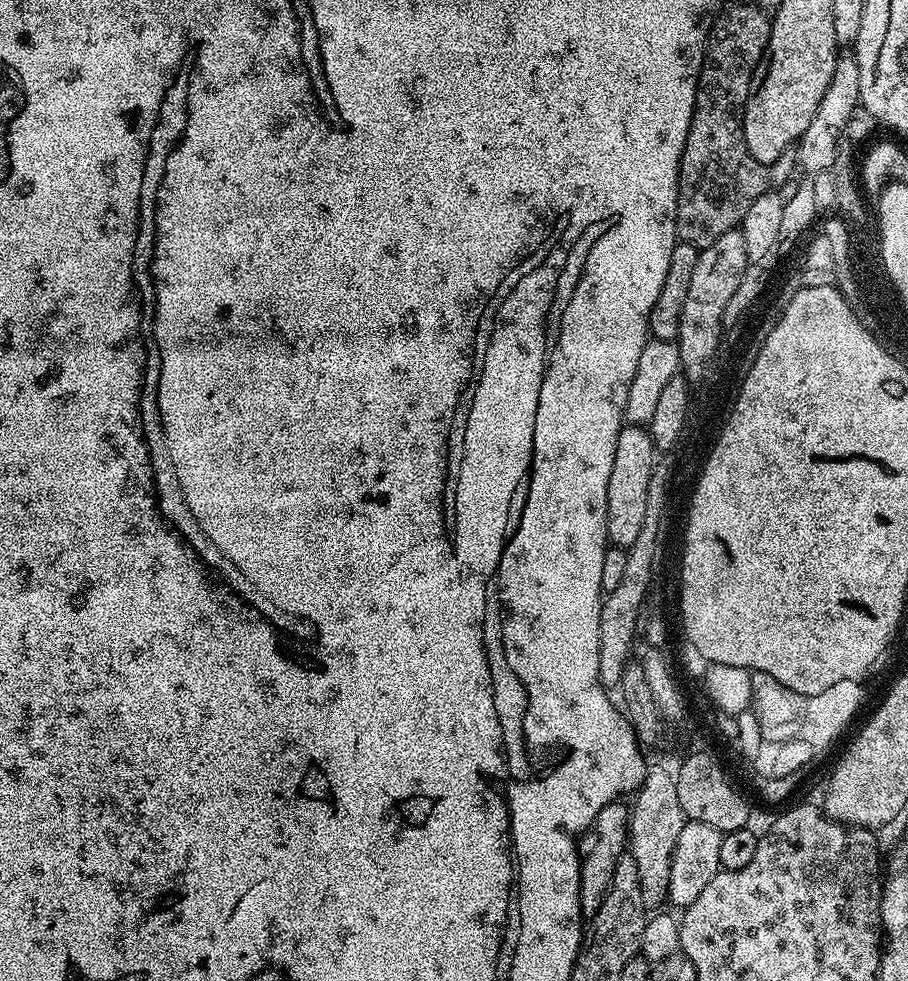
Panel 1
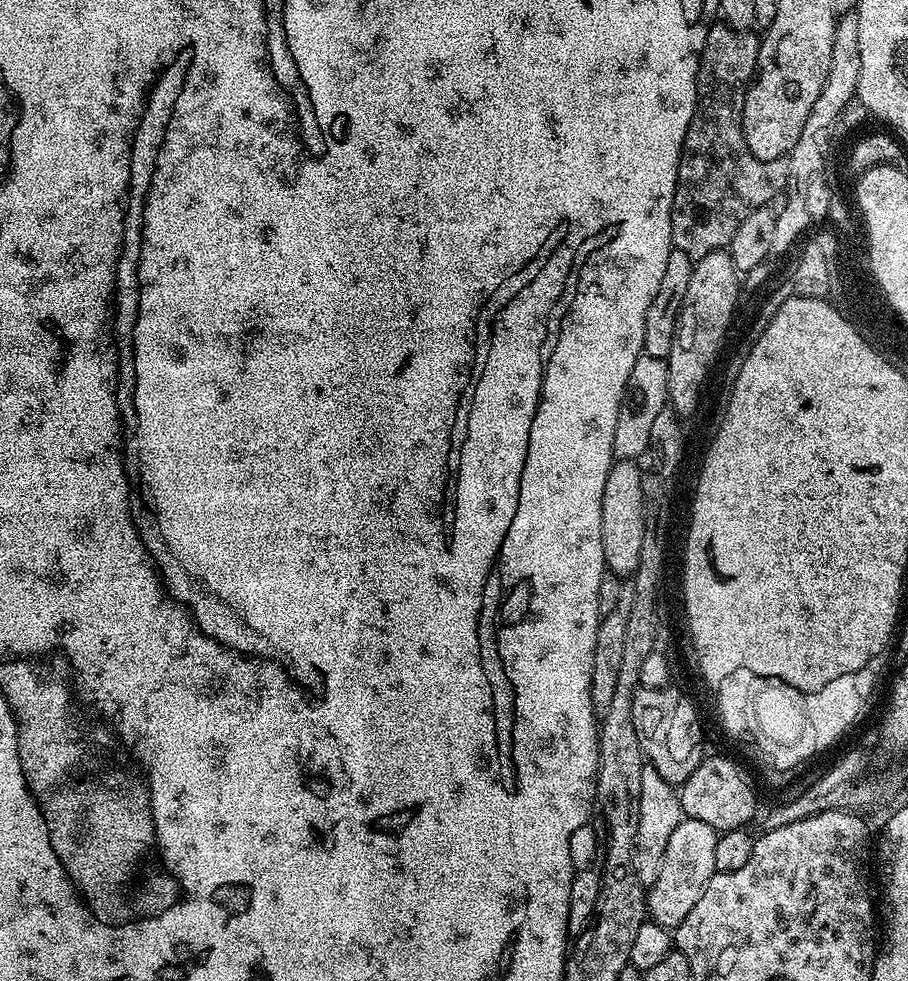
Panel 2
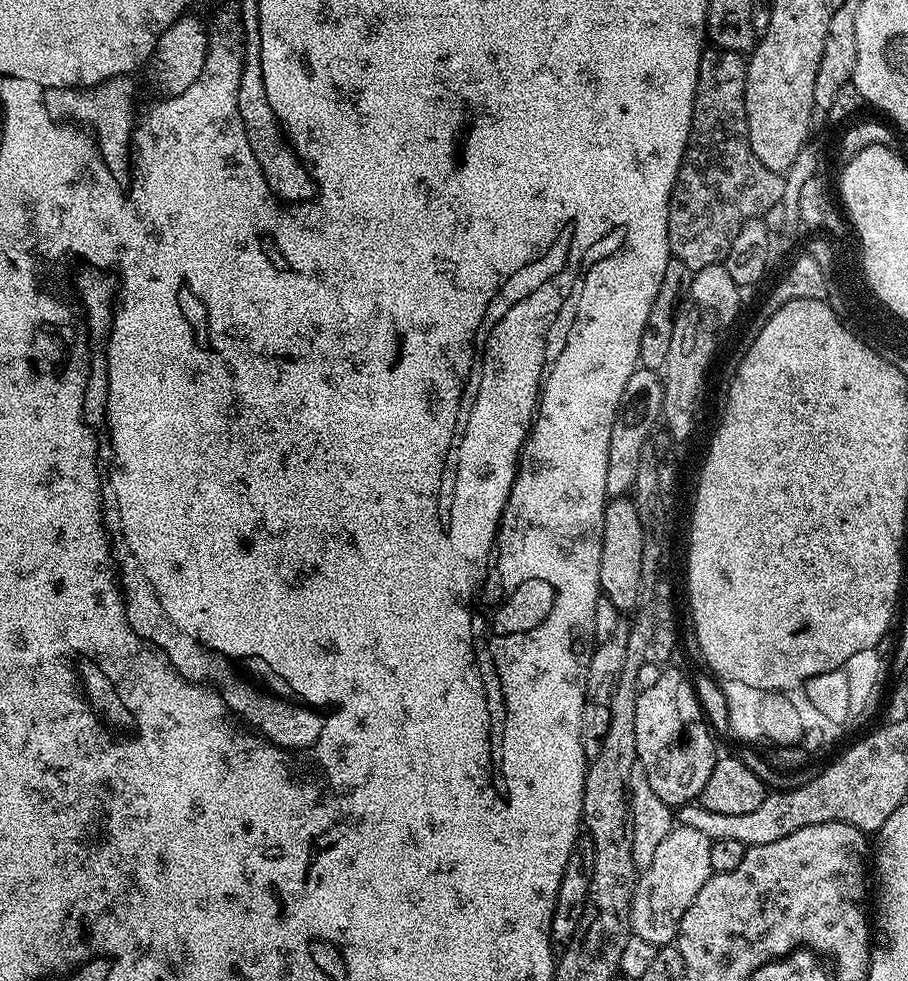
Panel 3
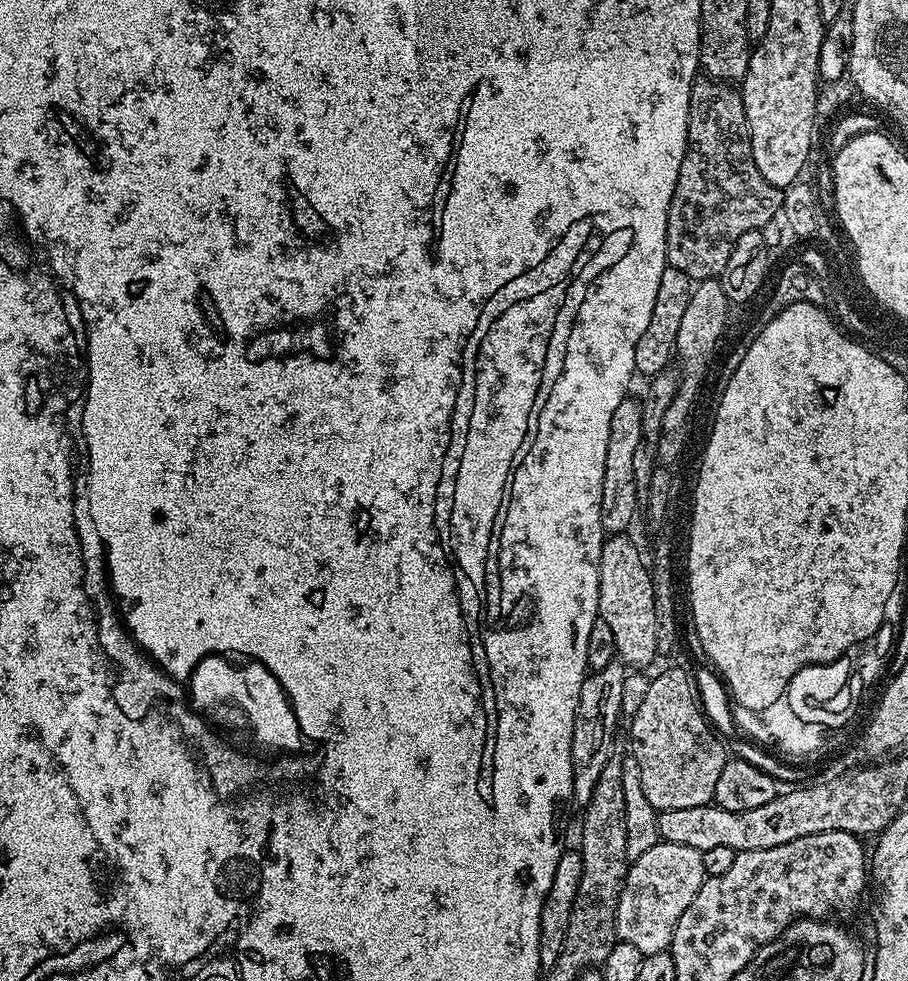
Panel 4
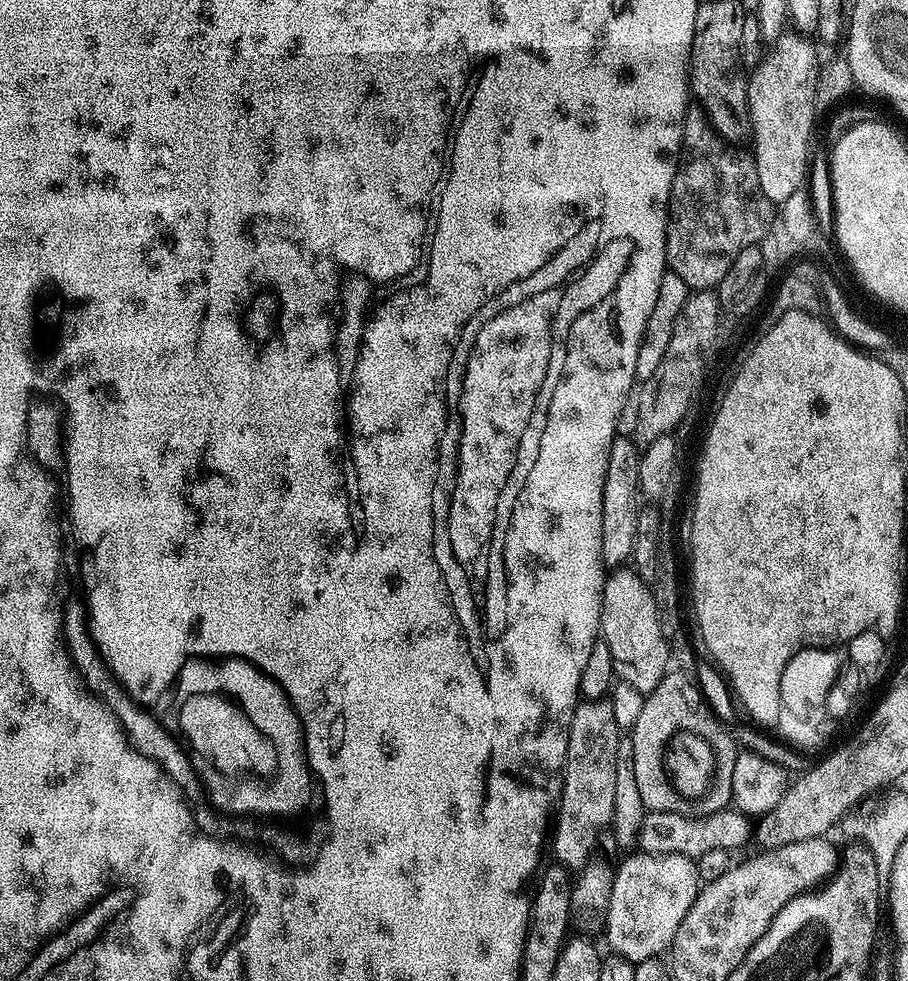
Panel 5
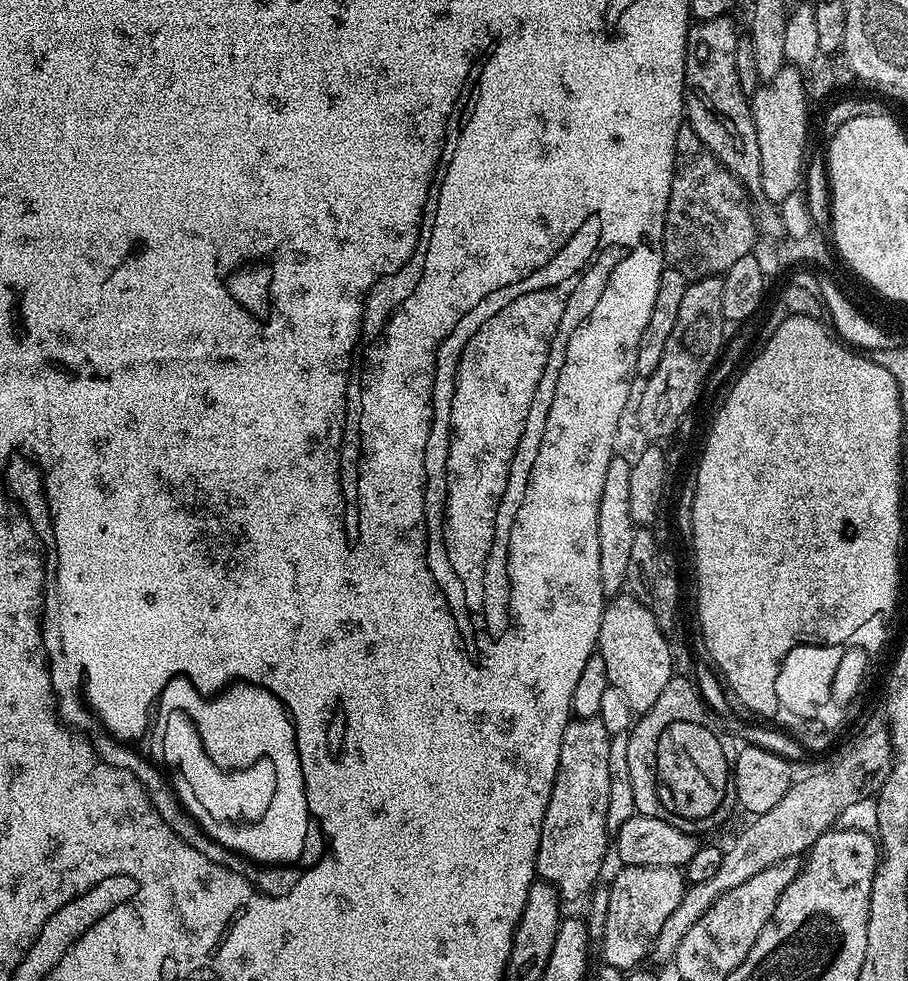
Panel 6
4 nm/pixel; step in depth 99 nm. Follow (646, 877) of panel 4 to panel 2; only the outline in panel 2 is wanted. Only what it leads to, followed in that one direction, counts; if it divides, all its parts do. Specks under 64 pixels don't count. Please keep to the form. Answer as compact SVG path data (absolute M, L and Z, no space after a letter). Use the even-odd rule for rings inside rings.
M683 819L680 825L670 834L670 843L666 846L666 854L662 854L662 870L658 870L658 878L654 878L652 887L646 892L646 912L652 921L669 930L675 930L682 918L694 910L698 898L702 898L702 890L717 873L714 866L714 846L718 833L706 822Z

